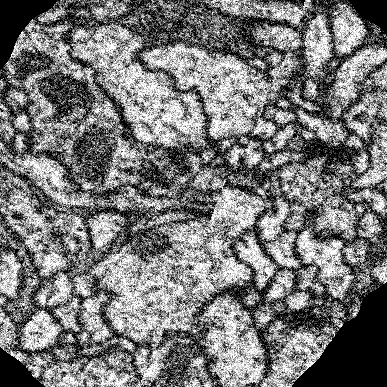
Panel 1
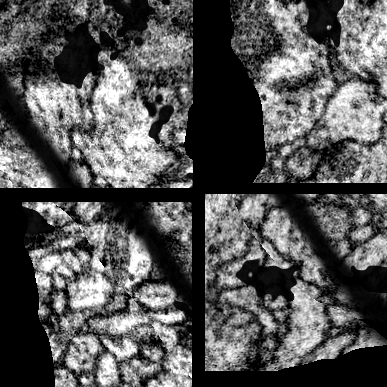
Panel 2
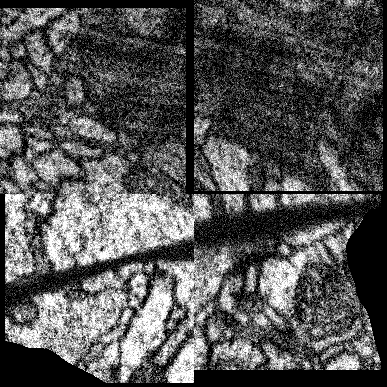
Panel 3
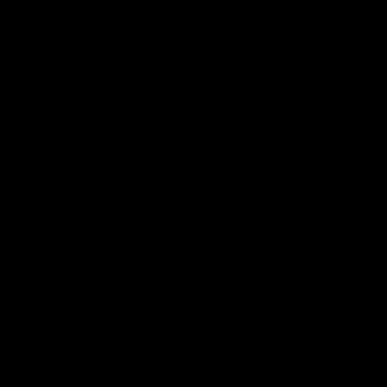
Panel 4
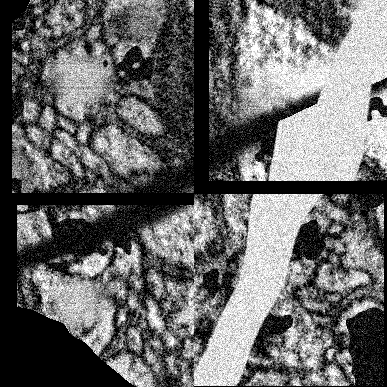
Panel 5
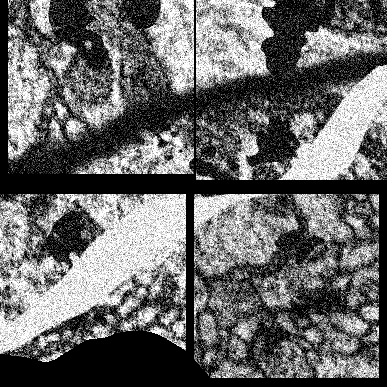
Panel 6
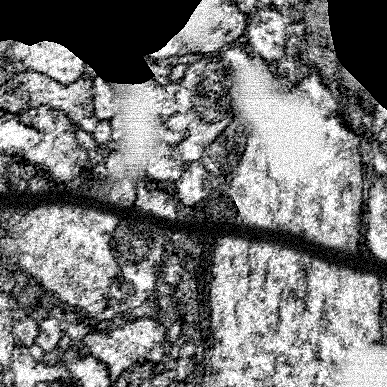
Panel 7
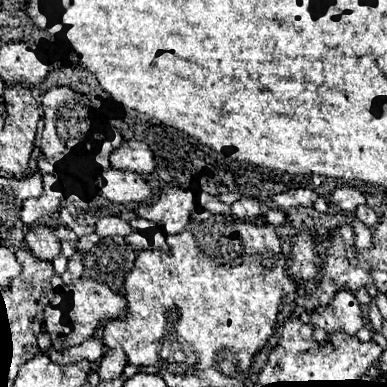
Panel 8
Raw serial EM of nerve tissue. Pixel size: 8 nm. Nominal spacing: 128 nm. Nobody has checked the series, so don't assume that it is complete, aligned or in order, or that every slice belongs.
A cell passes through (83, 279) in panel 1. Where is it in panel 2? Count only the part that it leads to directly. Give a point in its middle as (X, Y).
(151, 351)

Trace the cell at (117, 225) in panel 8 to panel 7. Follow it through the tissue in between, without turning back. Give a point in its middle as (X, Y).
(115, 164)

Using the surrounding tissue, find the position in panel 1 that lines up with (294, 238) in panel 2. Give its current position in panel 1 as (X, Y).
(317, 229)

